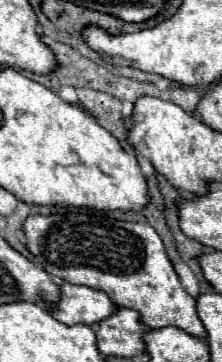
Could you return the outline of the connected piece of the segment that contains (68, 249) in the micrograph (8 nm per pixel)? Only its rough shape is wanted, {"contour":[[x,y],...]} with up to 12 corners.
{"contour":[[103,211],[29,215],[53,277],[205,337],[163,241]]}

